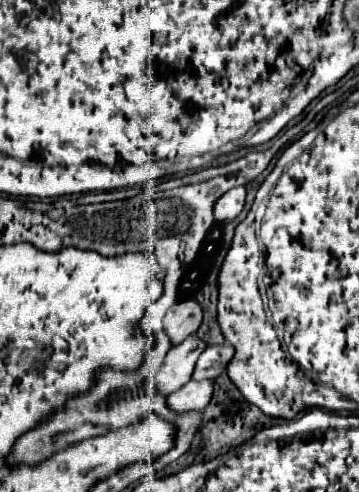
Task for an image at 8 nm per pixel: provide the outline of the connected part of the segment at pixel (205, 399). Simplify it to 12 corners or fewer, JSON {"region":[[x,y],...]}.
{"region":[[188,382],[166,396],[174,412],[204,410],[212,382]]}

